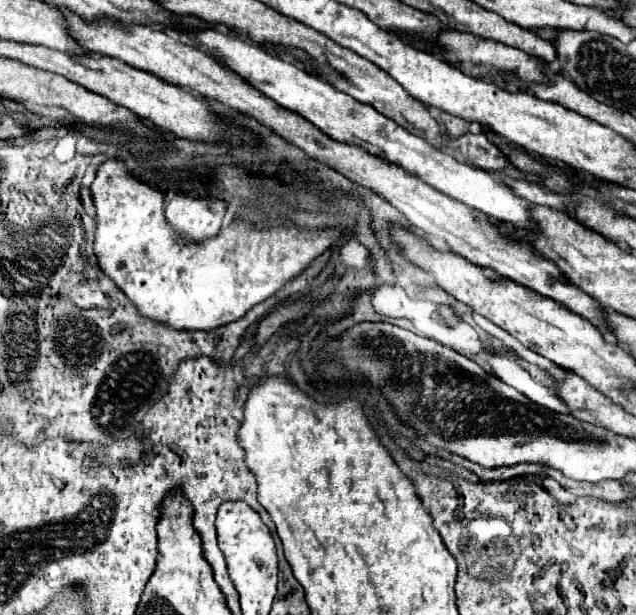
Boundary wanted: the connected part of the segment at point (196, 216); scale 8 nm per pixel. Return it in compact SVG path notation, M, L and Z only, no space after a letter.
M175 194L165 208L165 216L185 238L205 240L221 230L225 210L223 200Z

